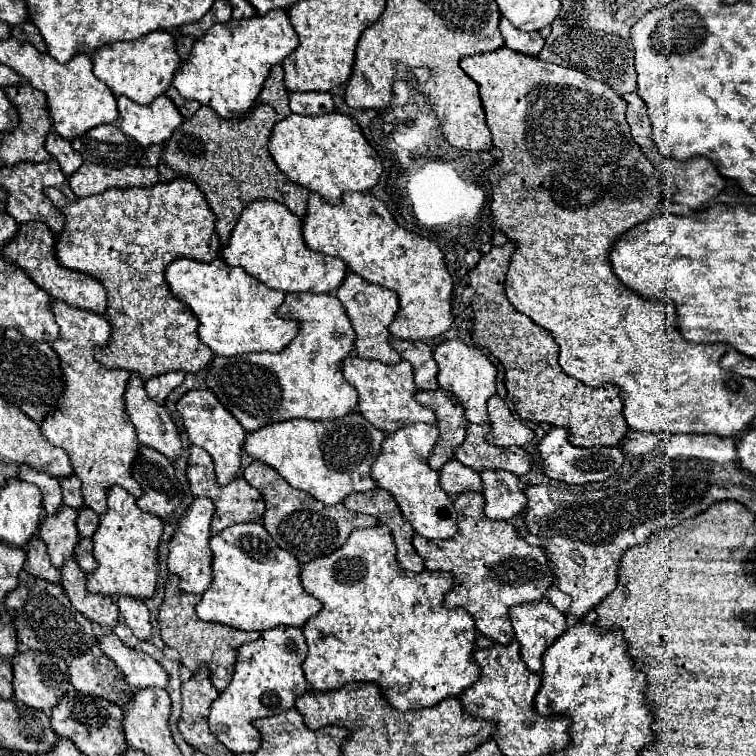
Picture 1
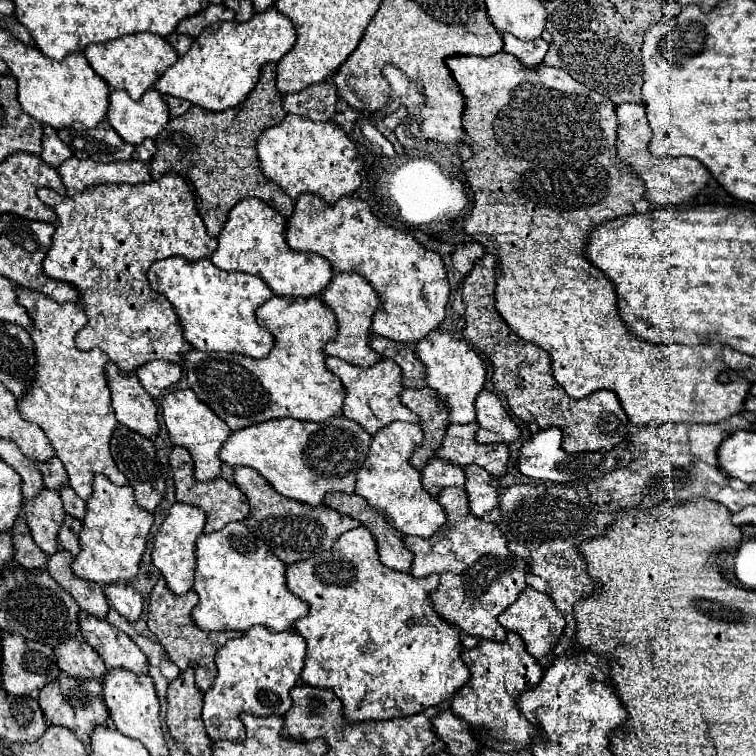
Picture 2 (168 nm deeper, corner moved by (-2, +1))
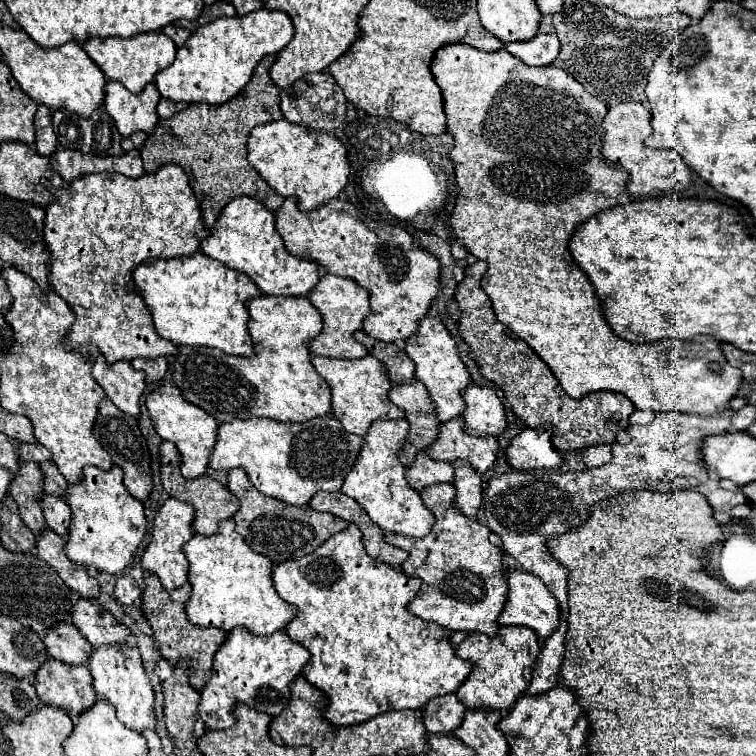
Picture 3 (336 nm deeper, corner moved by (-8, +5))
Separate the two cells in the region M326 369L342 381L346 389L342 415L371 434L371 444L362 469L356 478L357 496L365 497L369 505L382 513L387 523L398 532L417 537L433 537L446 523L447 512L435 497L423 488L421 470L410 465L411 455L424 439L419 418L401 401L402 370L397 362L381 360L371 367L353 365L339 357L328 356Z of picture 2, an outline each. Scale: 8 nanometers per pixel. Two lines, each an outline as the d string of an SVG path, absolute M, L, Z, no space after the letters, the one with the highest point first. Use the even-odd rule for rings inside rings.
M328 356L326 369L337 376L346 389L342 415L356 421L371 436L394 422L419 423L417 414L402 404L402 370L398 368L396 361L381 360L371 367L361 367L339 357Z
M394 422L380 432L372 435L369 453L366 457L365 464L362 469L358 470L356 478L357 496L365 497L369 501L369 505L377 509L378 513L382 513L387 523L398 529L398 532L406 535L416 535L417 537L433 537L438 529L446 523L447 512L442 508L441 504L435 497L423 488L421 470L414 469L410 465L411 455L417 450L417 446L421 445L424 439L424 432L419 423Z

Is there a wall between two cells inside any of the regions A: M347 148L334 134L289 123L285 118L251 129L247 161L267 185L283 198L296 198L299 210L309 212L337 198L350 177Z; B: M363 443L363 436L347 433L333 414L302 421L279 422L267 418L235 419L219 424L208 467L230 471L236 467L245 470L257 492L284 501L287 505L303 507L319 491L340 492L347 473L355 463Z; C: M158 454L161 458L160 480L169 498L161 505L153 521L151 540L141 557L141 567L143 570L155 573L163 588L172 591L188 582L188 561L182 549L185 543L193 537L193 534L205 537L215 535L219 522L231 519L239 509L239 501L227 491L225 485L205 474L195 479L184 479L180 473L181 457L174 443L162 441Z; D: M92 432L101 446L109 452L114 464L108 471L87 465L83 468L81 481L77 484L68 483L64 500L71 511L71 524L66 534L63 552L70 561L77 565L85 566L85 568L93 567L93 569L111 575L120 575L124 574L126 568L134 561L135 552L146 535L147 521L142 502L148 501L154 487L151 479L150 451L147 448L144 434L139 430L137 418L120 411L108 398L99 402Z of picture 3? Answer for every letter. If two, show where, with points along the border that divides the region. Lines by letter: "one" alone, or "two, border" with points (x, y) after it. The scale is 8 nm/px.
A: one
B: one
C: two, border (169, 498), (182, 500), (194, 510), (194, 516), (191, 521), (194, 533)
D: two, border (113, 464), (122, 471), (122, 483), (126, 490), (142, 501)

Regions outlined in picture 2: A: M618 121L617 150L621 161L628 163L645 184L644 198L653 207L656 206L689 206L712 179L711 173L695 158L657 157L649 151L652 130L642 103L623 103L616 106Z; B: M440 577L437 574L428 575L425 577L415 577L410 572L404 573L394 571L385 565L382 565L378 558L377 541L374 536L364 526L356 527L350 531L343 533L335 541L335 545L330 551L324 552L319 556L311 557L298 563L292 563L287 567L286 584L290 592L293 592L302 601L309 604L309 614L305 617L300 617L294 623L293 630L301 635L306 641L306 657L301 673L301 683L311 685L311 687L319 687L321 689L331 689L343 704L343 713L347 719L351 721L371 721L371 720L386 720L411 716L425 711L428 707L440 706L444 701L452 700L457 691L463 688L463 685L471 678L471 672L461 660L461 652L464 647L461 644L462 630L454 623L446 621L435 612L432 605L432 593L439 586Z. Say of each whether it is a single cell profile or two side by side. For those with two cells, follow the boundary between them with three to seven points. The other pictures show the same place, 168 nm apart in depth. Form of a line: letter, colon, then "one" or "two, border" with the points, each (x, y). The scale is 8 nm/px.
A: one
B: one

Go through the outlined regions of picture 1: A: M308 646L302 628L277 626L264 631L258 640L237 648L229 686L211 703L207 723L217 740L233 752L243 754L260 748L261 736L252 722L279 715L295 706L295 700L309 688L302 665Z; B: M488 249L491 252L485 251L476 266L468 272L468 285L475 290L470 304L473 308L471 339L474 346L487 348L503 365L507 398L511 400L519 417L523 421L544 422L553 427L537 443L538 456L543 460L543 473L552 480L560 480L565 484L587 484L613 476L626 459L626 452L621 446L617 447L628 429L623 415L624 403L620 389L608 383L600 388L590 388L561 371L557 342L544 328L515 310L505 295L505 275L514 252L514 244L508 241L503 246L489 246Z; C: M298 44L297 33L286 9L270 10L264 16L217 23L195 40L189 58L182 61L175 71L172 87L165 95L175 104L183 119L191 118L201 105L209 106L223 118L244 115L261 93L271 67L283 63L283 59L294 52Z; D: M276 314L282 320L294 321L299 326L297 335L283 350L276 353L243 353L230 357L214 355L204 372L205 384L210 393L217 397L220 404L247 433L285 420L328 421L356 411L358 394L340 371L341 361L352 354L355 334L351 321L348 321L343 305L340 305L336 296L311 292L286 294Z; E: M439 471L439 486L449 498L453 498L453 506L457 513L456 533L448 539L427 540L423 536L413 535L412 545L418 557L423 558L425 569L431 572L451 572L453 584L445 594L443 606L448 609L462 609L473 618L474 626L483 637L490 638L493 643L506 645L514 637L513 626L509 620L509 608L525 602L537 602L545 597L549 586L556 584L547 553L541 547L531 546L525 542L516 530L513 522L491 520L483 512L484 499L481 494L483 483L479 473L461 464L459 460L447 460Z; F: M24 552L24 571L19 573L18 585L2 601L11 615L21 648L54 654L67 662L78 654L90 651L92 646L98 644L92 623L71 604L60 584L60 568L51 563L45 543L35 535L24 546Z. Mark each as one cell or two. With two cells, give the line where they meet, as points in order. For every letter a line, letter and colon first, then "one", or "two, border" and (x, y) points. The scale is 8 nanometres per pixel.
A: one
B: two, border (553, 427), (563, 426), (567, 431), (568, 441), (579, 447), (616, 447)
C: two, border (172, 87), (183, 97), (195, 99), (202, 104)
D: one
E: two, border (480, 493), (467, 490), (453, 498)
F: two, border (24, 571), (42, 578), (59, 583)

